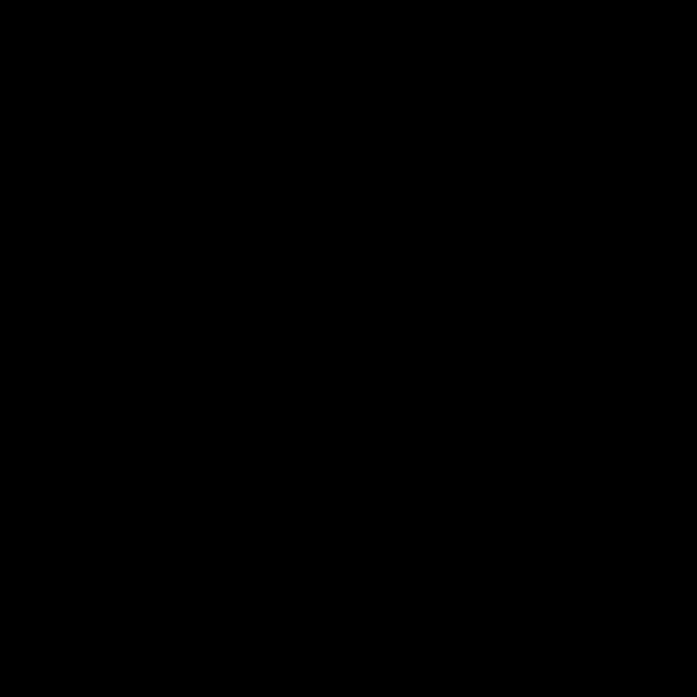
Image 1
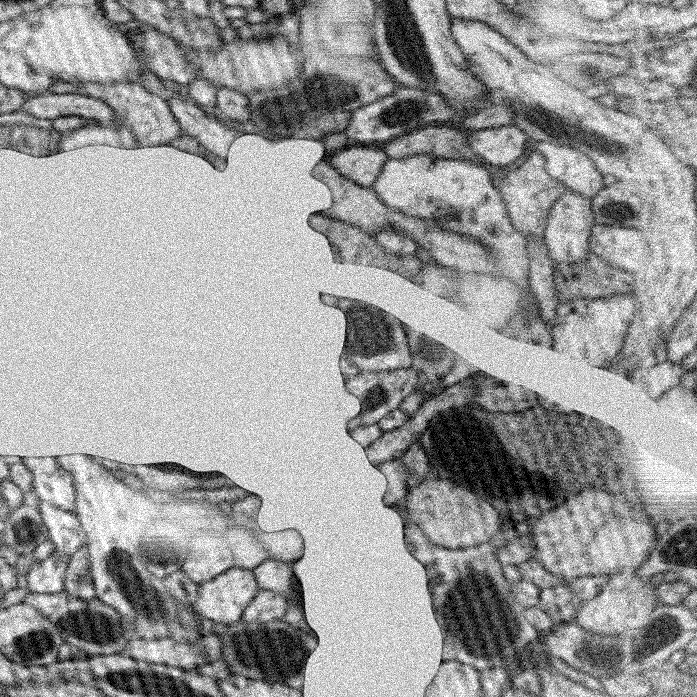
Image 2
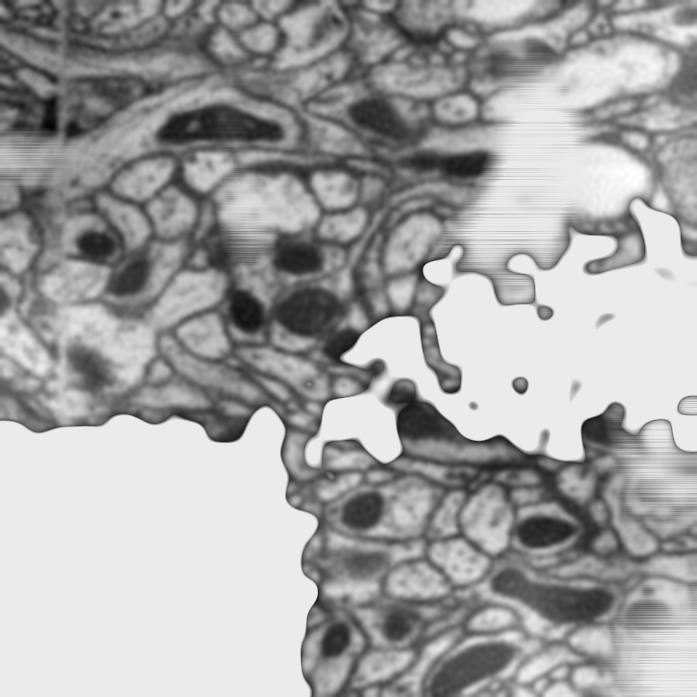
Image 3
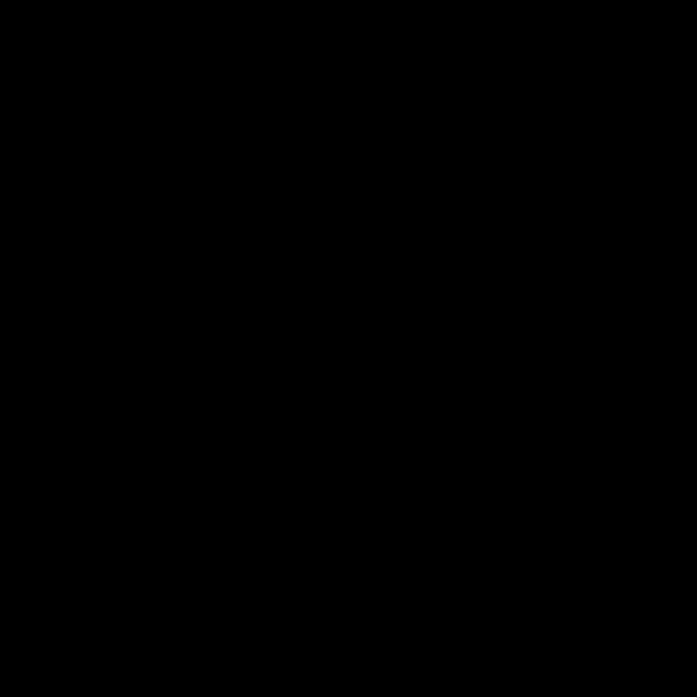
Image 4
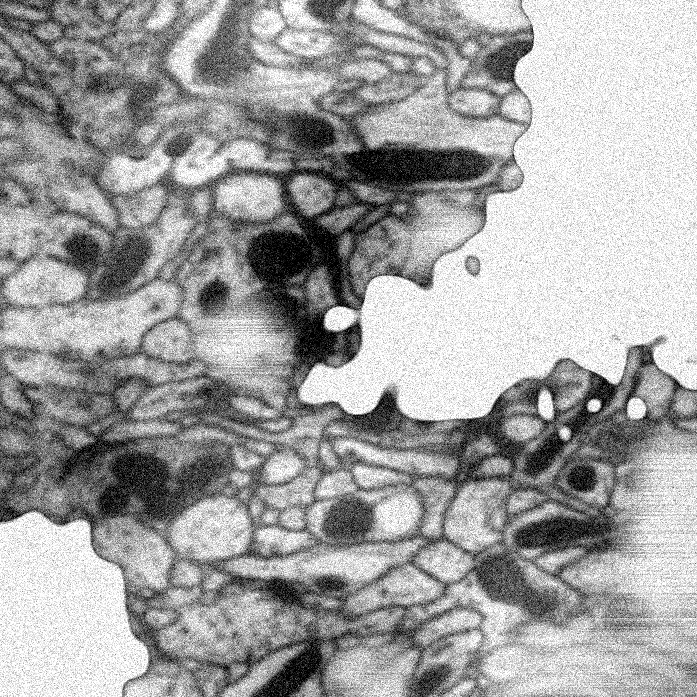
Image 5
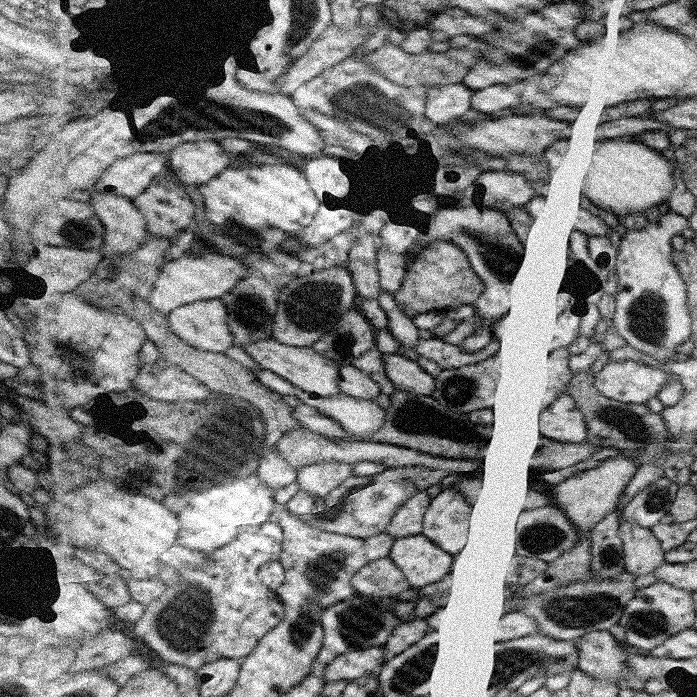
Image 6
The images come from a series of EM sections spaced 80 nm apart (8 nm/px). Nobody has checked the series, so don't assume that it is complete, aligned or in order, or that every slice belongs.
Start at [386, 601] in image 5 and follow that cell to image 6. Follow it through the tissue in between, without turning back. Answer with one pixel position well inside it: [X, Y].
[380, 578]

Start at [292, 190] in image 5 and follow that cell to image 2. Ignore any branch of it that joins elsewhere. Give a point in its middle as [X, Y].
[362, 166]

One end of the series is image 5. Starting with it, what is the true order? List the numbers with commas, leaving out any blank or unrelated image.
5, 3, 6, 2

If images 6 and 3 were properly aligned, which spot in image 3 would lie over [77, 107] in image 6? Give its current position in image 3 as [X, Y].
[80, 114]

